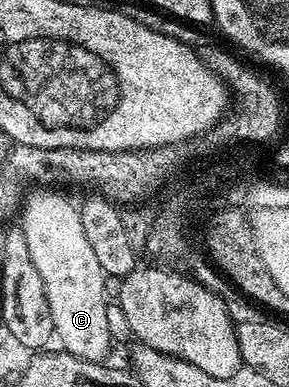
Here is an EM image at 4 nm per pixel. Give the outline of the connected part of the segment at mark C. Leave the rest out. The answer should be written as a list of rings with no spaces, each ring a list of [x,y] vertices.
[[[53,190],[35,191],[38,192],[26,199],[26,220],[21,220],[20,226],[26,233],[28,249],[46,286],[57,342],[62,342],[59,343],[61,350],[69,355],[101,363],[112,346],[105,309],[108,277],[100,269],[100,261],[96,261],[92,244],[84,234],[81,210],[66,199],[57,199]]]

